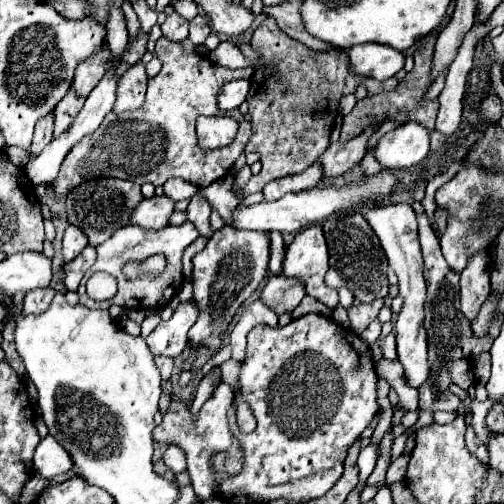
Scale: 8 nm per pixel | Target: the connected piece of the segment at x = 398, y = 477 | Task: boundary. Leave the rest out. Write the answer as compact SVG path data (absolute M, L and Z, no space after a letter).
M402 454L398 460L394 460L386 472L387 484L392 484L396 481L403 481L406 476L406 464L410 460L409 454Z

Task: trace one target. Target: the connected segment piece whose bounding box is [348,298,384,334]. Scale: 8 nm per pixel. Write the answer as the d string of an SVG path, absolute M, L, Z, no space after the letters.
M376 298L372 302L366 302L366 304L352 304L348 308L348 318L350 318L350 330L356 332L356 334L362 334L366 330L366 326L378 316L380 308L384 306L384 300L382 298Z

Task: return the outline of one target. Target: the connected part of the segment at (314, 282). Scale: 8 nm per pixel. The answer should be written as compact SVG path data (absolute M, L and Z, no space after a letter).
M320 226L306 228L298 232L294 242L288 246L282 272L290 276L298 276L304 284L308 284L308 294L326 304L328 308L336 308L338 290L328 288L324 276L328 272L328 246Z

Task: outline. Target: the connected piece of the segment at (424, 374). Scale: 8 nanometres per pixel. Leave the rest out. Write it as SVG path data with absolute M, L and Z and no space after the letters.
M410 204L396 206L380 206L374 210L366 210L366 220L380 238L380 244L386 252L390 268L398 276L398 296L404 300L402 310L396 318L396 350L398 360L404 366L406 382L418 388L428 378L428 344L424 332L424 300L426 300L426 284L422 276L422 252L418 244L418 224L416 214Z

